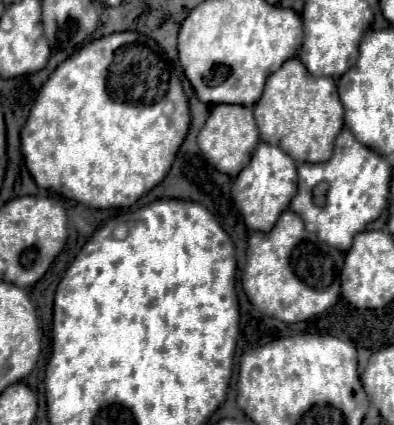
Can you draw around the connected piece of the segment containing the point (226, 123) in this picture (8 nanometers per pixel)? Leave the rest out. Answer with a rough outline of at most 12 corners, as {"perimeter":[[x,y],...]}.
{"perimeter":[[216,105],[204,157],[236,177],[258,145],[252,107]]}

